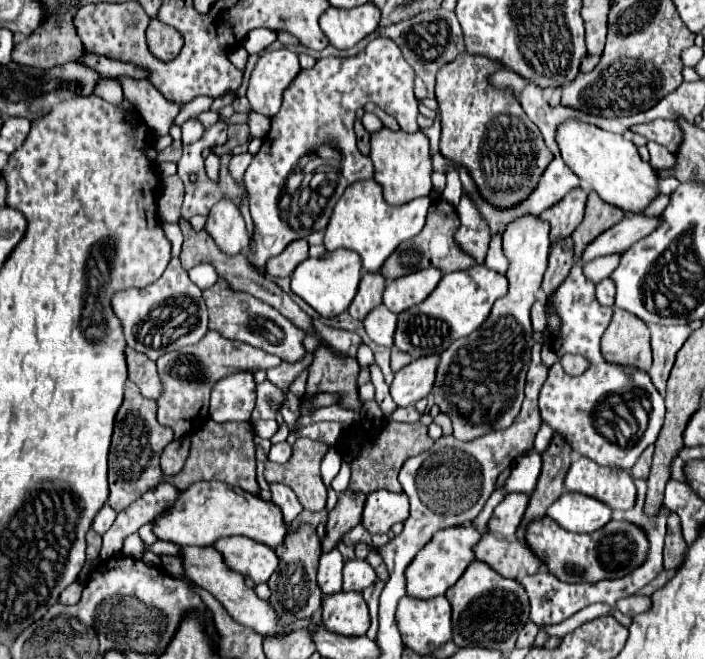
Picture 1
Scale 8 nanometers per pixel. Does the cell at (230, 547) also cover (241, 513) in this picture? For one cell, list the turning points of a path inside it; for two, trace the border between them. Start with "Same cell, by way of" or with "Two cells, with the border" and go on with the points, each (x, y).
Two cells, with the border (213, 547), (214, 542), (220, 538), (242, 535), (275, 549)

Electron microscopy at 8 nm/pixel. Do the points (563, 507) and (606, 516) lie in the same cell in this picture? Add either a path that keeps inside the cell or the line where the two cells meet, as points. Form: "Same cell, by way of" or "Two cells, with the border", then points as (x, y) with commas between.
Same cell, by way of (595, 512)

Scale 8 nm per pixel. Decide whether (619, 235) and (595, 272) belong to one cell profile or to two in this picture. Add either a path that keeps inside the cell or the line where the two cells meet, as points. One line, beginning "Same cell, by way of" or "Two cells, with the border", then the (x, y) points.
Two cells, with the border (582, 266), (586, 262), (589, 262), (594, 258), (598, 258), (598, 256), (607, 256), (611, 253), (621, 253)

